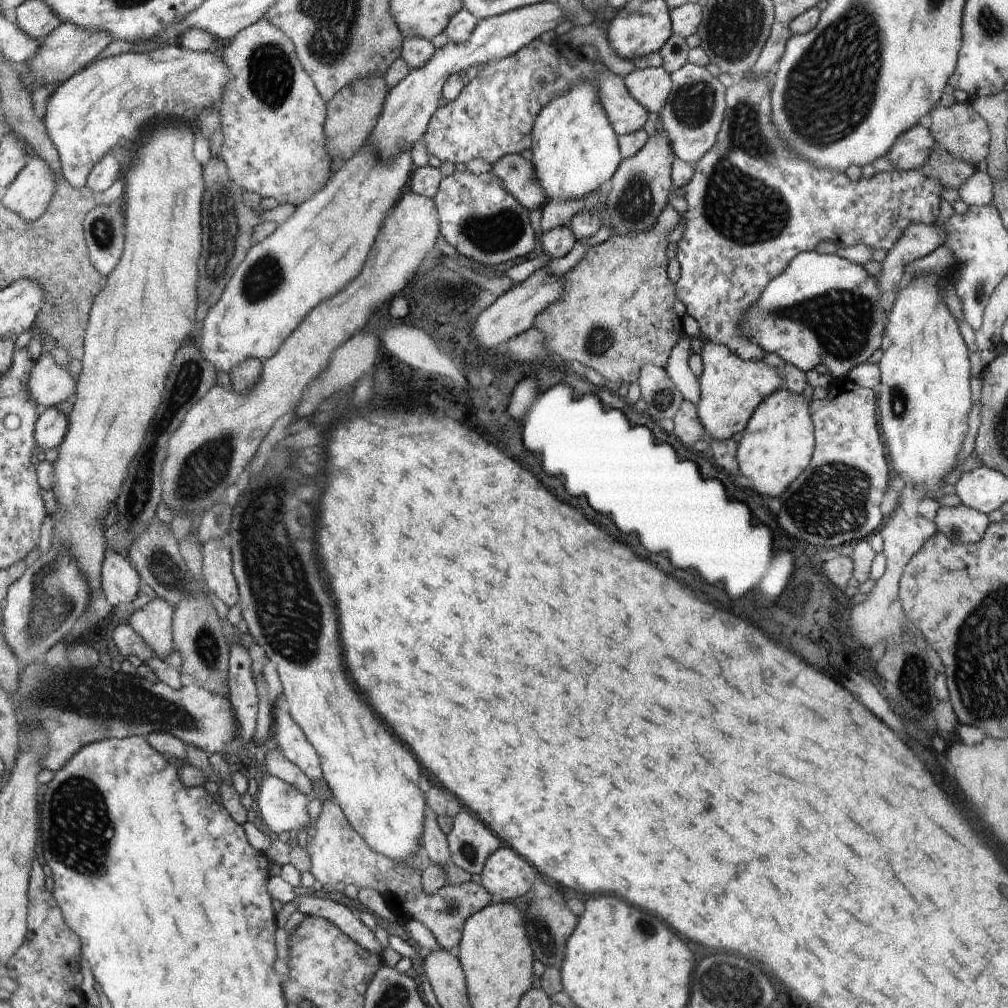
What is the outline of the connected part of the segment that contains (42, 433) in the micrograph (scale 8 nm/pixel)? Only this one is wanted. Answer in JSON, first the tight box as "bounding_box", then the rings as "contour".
{"bounding_box":[34,406,68,452],"contour":[[[57,406],[46,407],[40,411],[34,430],[34,440],[38,442],[39,448],[44,448],[44,452],[59,448],[66,432],[68,432],[68,416]]]}

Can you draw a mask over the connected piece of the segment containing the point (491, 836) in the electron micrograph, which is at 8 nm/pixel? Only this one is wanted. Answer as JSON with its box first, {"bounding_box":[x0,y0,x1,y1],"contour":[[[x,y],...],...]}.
{"bounding_box":[447,808,504,875],"contour":[[[466,808],[453,818],[447,842],[451,862],[471,875],[480,875],[486,860],[504,845],[488,826]]]}

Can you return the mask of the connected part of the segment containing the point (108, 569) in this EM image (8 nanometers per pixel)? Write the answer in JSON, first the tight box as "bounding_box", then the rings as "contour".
{"bounding_box":[100,548,141,608],"contour":[[[106,548],[100,574],[100,588],[111,608],[117,608],[122,602],[132,602],[139,591],[141,579],[129,558]]]}

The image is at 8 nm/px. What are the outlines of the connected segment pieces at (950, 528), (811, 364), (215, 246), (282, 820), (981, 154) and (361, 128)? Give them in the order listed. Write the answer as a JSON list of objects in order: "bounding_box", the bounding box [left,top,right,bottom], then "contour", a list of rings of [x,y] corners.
[{"bounding_box":[934,506,988,544],"contour":[[[941,506],[934,518],[937,530],[948,536],[951,542],[976,544],[982,540],[988,524],[988,515],[966,506],[956,508]]]},{"bounding_box":[740,251,886,381],"contour":[[[805,251],[798,254],[780,276],[766,284],[756,304],[752,304],[744,312],[740,320],[740,330],[750,342],[758,344],[766,356],[770,353],[780,356],[781,360],[803,372],[824,364],[828,367],[831,381],[841,381],[847,379],[856,366],[867,362],[872,354],[881,348],[886,314],[880,302],[876,279],[868,276],[863,266],[837,255]]]},{"bounding_box":[197,156,261,310],"contour":[[[212,156],[208,164],[203,166],[202,177],[206,186],[202,196],[202,250],[200,250],[197,265],[197,305],[203,302],[208,306],[208,310],[212,310],[212,306],[220,300],[236,268],[252,247],[250,238],[255,226],[261,223],[258,212],[252,212],[242,202],[242,194],[245,191],[232,182],[224,160],[218,156]]]},{"bounding_box":[254,774,311,836],"contour":[[[270,774],[258,786],[254,797],[255,808],[260,810],[268,831],[276,836],[290,830],[297,831],[304,826],[311,827],[309,801],[304,794],[294,791],[294,788]]]},{"bounding_box":[928,103,991,167],"contour":[[[955,103],[950,108],[938,104],[931,112],[932,124],[928,128],[930,136],[934,138],[936,146],[948,150],[952,156],[966,160],[968,164],[978,167],[978,164],[989,156],[991,142],[988,124],[971,108],[970,104]]]},{"bounding_box":[324,76,388,161],"contour":[[[368,76],[368,78],[356,80],[350,86],[344,86],[340,92],[334,94],[334,98],[328,102],[324,122],[326,152],[330,152],[332,159],[342,158],[348,161],[361,147],[365,146],[372,130],[376,128],[380,114],[383,114],[388,91],[384,77]]]}]

